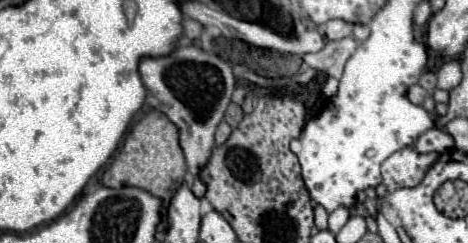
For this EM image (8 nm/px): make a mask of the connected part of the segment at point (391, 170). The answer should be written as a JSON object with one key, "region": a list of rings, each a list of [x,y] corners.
{"region":[[[405,147],[397,153],[393,153],[391,157],[385,159],[381,173],[383,173],[383,185],[389,191],[395,191],[399,187],[415,187],[427,167],[431,167],[431,163],[437,159],[439,155],[421,155],[417,153],[413,147]]]}

